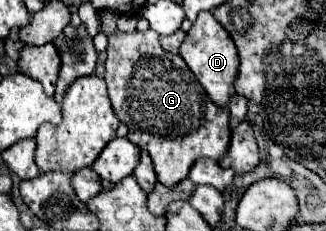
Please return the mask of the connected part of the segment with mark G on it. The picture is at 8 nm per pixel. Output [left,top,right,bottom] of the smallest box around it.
[106,31,230,187]

